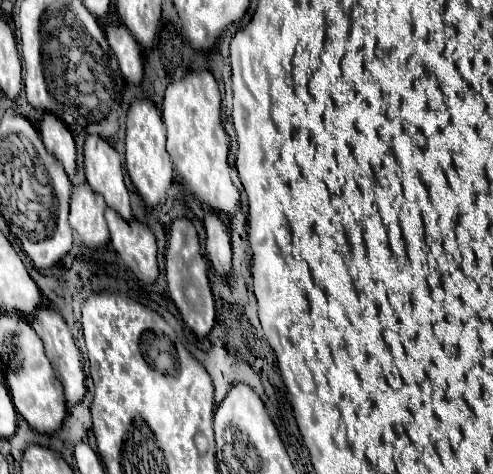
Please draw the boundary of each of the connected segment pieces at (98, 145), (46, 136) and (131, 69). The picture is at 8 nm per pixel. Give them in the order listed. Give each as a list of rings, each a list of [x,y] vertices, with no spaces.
[[[88,136],[84,142],[84,170],[92,190],[102,194],[122,218],[132,218],[120,154],[100,136]]]
[[[46,112],[40,122],[40,134],[46,150],[56,156],[64,164],[68,176],[72,176],[76,172],[76,144],[64,122],[54,114]]]
[[[110,22],[104,26],[110,48],[114,50],[120,70],[124,78],[132,84],[140,84],[142,80],[142,50],[138,42],[132,38],[130,30],[120,22]]]

